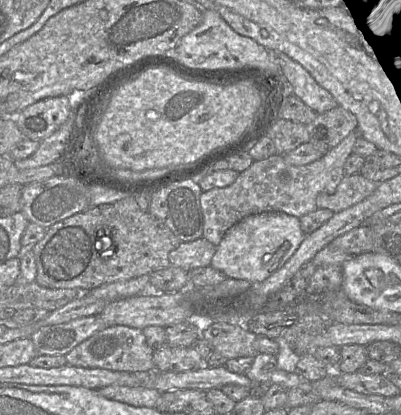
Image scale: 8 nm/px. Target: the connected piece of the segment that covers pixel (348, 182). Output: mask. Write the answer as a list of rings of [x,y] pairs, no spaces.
[[[361,174],[346,176],[333,194],[321,193],[316,198],[317,209],[329,209],[336,213],[347,209],[371,195],[377,185]]]

